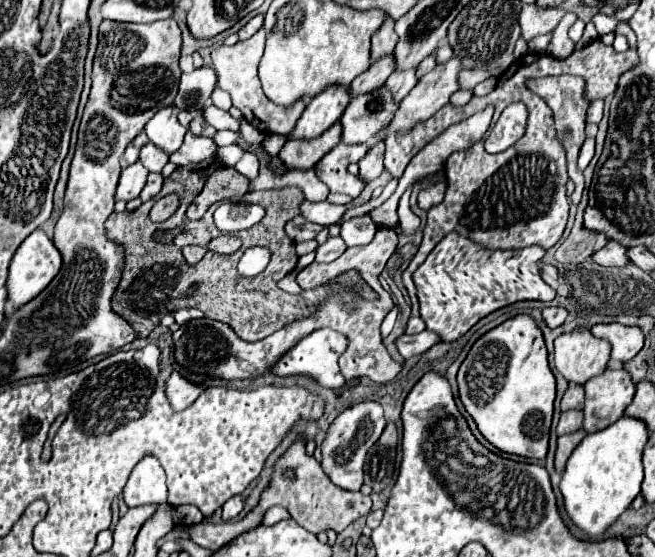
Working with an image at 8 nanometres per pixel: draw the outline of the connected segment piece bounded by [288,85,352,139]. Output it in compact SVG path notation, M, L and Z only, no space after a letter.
M330 85L322 93L310 99L306 111L296 123L294 133L288 139L314 139L332 127L350 103L350 87Z

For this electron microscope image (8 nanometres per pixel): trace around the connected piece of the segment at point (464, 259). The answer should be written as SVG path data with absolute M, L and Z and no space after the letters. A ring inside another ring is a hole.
M448 233L432 249L420 269L412 273L420 301L420 315L426 323L426 329L438 333L442 341L456 341L466 335L482 317L506 305L518 301L552 301L556 297L556 291L540 277L542 257L542 247L490 251L462 237L460 233ZM450 249L462 251L450 259Z

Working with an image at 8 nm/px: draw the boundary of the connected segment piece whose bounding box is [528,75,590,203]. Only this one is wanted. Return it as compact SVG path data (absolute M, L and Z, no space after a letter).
M572 75L542 77L542 79L530 81L528 87L534 93L538 93L548 103L548 107L552 107L554 123L556 123L556 133L558 133L558 139L562 141L562 145L566 149L566 157L568 157L568 175L570 175L570 179L576 185L576 191L572 193L572 201L576 203L580 199L580 195L582 195L582 189L584 189L584 175L578 169L576 159L578 159L580 145L586 139L586 135L584 135L584 121L586 121L586 109L590 105L590 101L586 101L586 97L584 97L584 79L582 77L572 77Z

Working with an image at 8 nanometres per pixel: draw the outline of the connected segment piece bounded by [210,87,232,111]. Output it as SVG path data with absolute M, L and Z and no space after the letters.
M220 87L214 89L214 95L210 95L210 99L212 99L212 103L214 103L216 107L220 107L220 109L224 109L224 111L228 111L228 109L232 107L232 103L230 103L230 99L228 99L228 93L222 91Z

